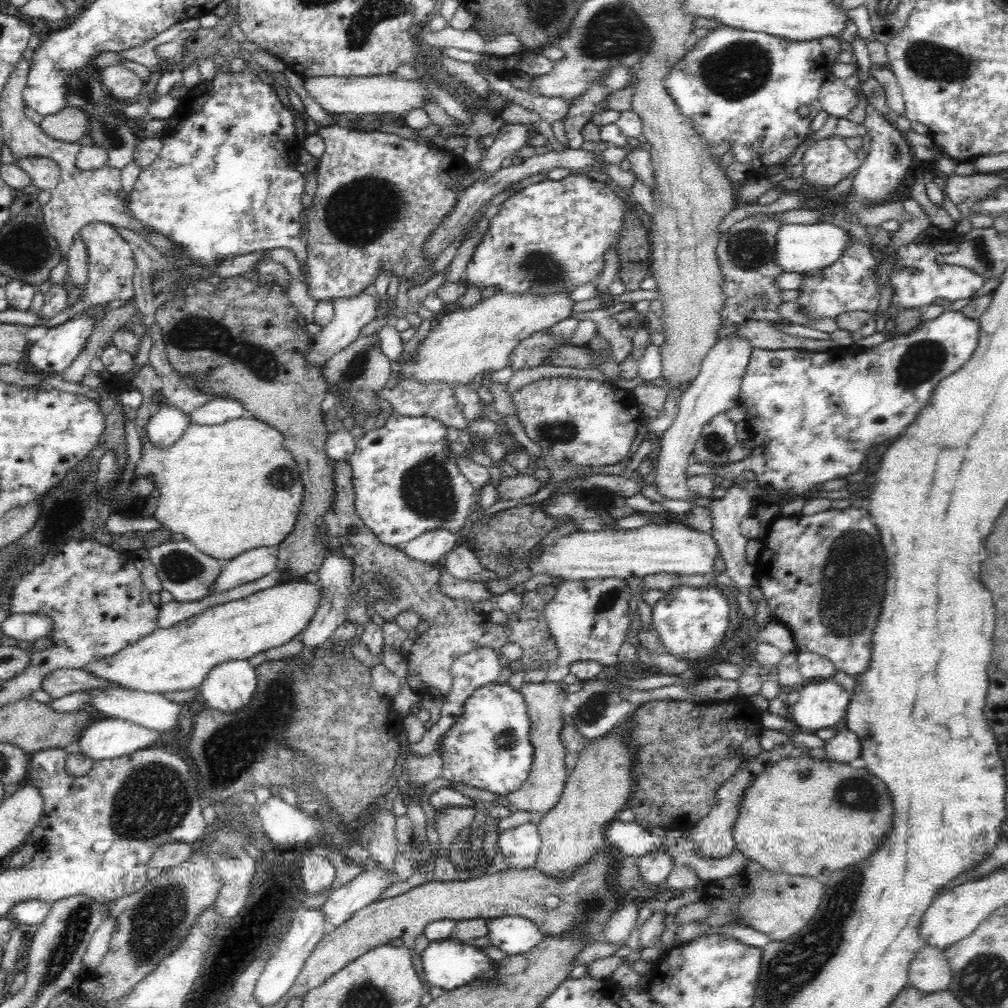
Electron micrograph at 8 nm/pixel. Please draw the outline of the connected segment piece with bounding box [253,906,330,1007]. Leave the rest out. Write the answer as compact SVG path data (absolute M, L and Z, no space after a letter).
M300 906L296 908L288 929L288 934L286 934L284 942L280 944L280 950L276 952L276 956L270 957L267 960L264 971L256 981L253 995L255 1001L261 1007L276 1004L276 1000L288 992L288 988L292 986L296 974L302 970L302 964L304 964L306 957L312 953L315 945L330 931L326 926L327 922L325 921L325 914L323 910L321 910L322 907L323 906L317 908L304 908Z

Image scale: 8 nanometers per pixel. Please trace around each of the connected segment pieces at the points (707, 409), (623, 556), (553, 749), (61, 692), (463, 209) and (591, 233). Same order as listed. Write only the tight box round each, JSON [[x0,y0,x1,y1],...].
[[654,335,752,507],[534,523,718,580],[504,680,570,818],[40,668,111,699],[420,148,602,264],[463,174,625,297]]

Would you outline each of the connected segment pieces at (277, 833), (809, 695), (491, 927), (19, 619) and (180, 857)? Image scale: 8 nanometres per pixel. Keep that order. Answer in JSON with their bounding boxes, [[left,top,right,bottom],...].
[[259,797,324,850],[790,678,850,731],[486,916,544,956],[1,612,53,644],[146,840,195,882]]

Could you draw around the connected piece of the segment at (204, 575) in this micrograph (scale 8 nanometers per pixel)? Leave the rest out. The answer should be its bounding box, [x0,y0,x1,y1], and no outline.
[149,539,223,602]

